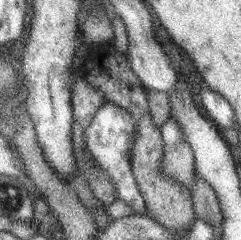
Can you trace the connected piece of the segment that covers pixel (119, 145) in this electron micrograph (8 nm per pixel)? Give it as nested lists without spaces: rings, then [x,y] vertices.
[[[106,101],[95,113],[91,123],[84,128],[84,147],[92,155],[94,163],[109,173],[119,199],[132,207],[137,215],[147,215],[147,205],[133,172],[133,160],[130,153],[134,149],[134,139],[138,137],[138,124],[134,115],[126,108]]]

